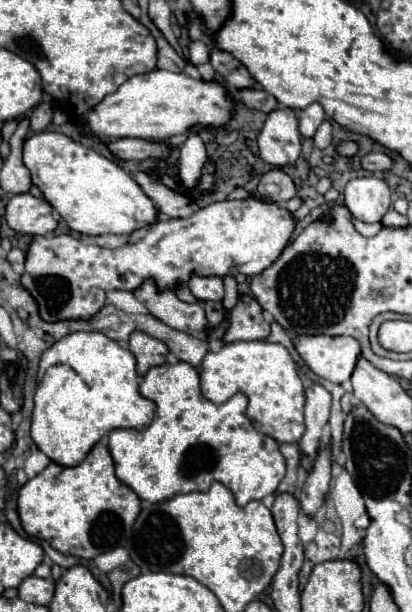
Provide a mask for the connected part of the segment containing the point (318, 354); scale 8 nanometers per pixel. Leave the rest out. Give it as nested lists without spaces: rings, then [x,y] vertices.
[[[297,336],[293,346],[313,374],[335,384],[349,380],[353,362],[361,354],[359,342],[349,336]]]

